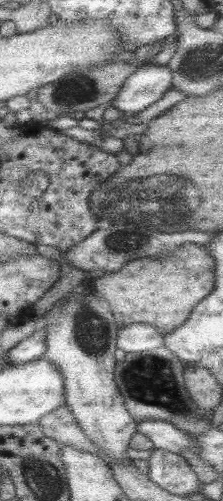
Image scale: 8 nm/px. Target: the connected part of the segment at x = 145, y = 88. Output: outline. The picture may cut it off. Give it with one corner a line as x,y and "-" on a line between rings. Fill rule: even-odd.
148,64
135,68
124,81
112,106
123,113
140,113
160,100
172,86
172,72
167,66

